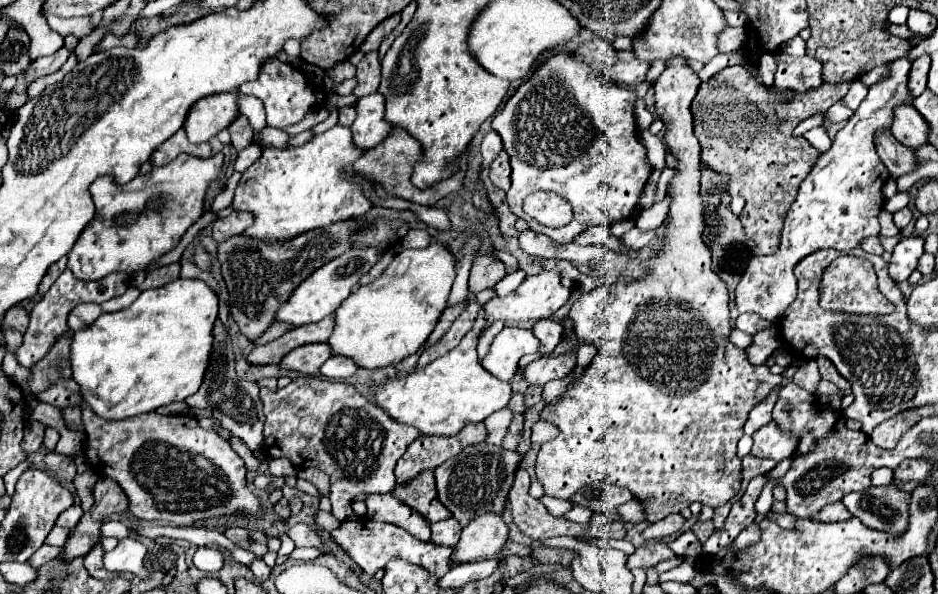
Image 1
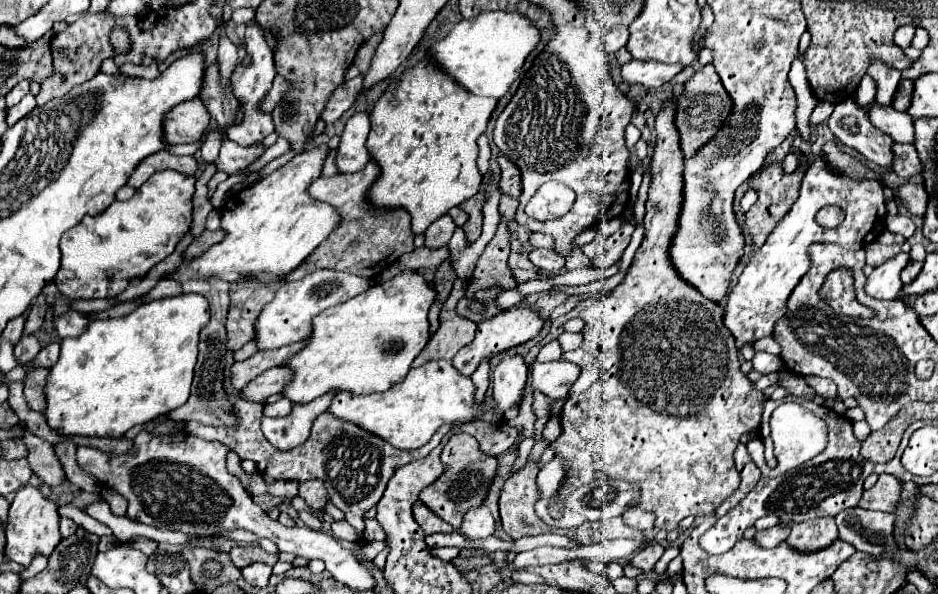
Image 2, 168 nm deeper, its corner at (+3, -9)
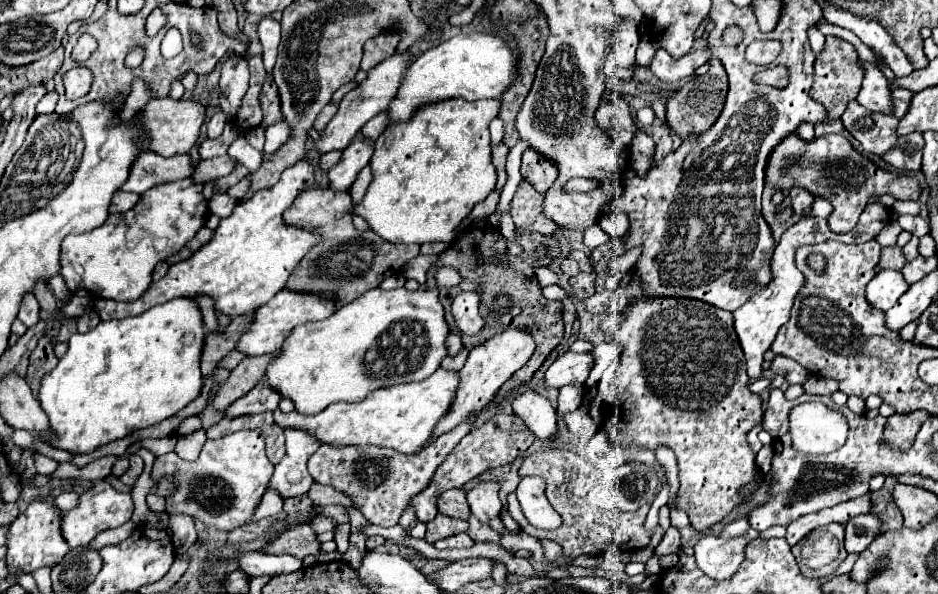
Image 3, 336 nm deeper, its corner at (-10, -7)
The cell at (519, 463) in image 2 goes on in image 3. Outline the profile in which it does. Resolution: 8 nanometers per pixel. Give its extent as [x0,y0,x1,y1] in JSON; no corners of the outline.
[516,478,562,530]

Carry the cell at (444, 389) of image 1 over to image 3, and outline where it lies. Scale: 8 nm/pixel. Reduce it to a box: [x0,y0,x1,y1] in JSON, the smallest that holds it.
[274,368,458,454]

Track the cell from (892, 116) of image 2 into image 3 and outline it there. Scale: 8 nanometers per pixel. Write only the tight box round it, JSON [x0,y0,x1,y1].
[856,58,892,114]

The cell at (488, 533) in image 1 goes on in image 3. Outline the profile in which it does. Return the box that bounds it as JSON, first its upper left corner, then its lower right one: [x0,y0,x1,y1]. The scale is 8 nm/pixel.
[466,480,502,524]

